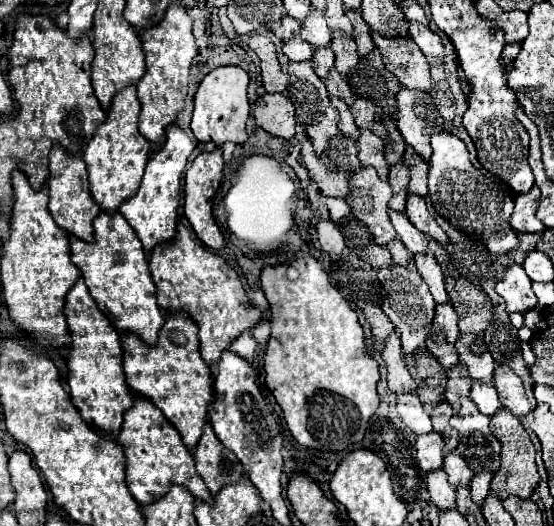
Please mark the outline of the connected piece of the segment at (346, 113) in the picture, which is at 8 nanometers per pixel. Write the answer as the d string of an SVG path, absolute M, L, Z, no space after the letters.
M330 96L330 100L332 100L332 104L338 108L338 112L340 112L340 132L344 134L344 136L348 136L350 140L358 140L358 126L354 124L354 118L352 118L352 112L350 112L350 108L340 100L340 98L336 98L336 96Z

